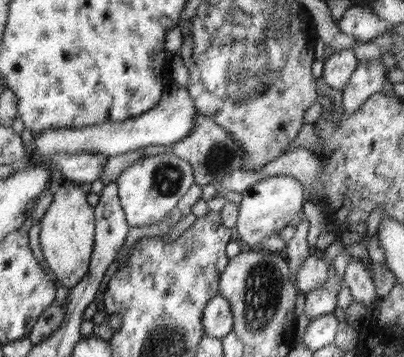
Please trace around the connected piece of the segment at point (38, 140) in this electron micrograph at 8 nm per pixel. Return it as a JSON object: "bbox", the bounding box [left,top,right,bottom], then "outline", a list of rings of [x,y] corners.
{"bbox":[27,82,197,161],"outline":[[[174,82],[164,89],[158,104],[140,116],[116,122],[108,120],[102,124],[85,126],[84,128],[48,129],[34,134],[33,153],[27,157],[36,161],[45,161],[53,154],[95,152],[112,157],[126,154],[128,151],[143,149],[146,146],[165,146],[169,149],[175,142],[191,133],[197,114],[193,98],[188,94],[188,91]]]}

